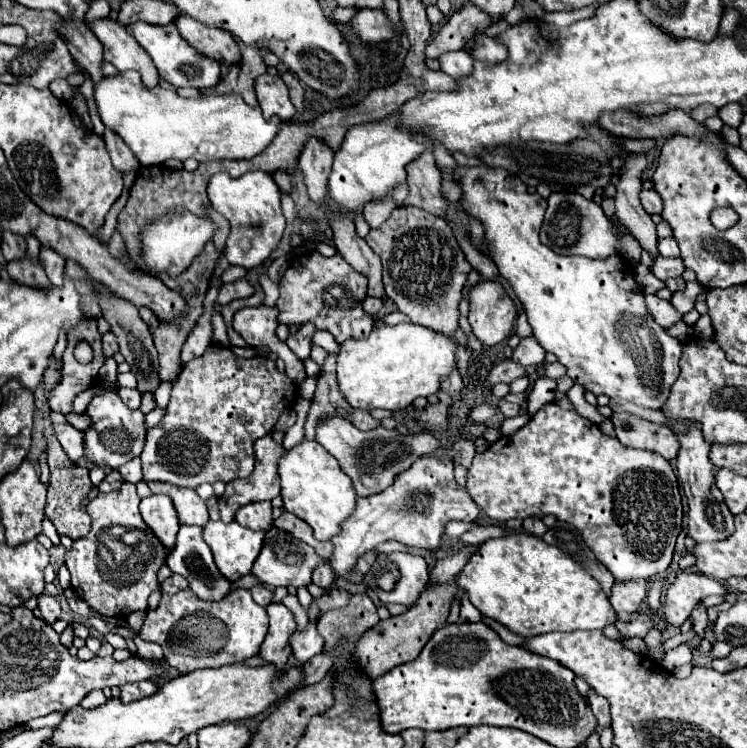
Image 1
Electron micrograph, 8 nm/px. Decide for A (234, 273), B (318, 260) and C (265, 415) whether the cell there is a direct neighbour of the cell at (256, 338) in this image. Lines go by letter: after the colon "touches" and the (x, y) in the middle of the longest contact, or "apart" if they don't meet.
A: apart
B: touches (278, 313)
C: touches (291, 378)

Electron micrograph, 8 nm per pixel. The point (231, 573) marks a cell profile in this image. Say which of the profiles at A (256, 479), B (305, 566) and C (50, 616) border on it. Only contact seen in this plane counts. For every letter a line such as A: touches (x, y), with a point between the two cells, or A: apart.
A: touches (226, 522)
B: touches (259, 552)
C: apart

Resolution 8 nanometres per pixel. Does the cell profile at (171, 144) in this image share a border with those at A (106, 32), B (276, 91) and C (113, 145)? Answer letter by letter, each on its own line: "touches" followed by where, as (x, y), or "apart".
A: touches (140, 78)
B: touches (268, 119)
C: touches (125, 143)

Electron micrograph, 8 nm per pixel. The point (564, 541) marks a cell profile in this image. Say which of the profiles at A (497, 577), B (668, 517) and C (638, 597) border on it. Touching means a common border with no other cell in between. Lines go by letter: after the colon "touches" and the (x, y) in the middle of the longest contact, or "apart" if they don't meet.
A: touches (577, 563)
B: touches (588, 547)
C: touches (611, 588)

